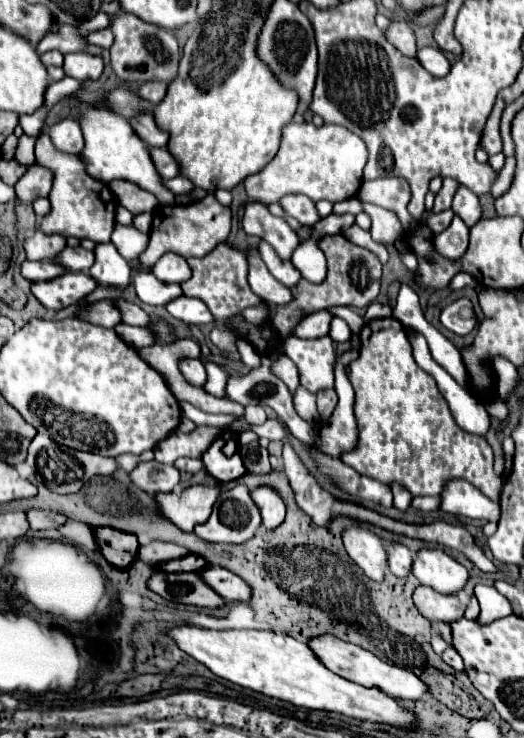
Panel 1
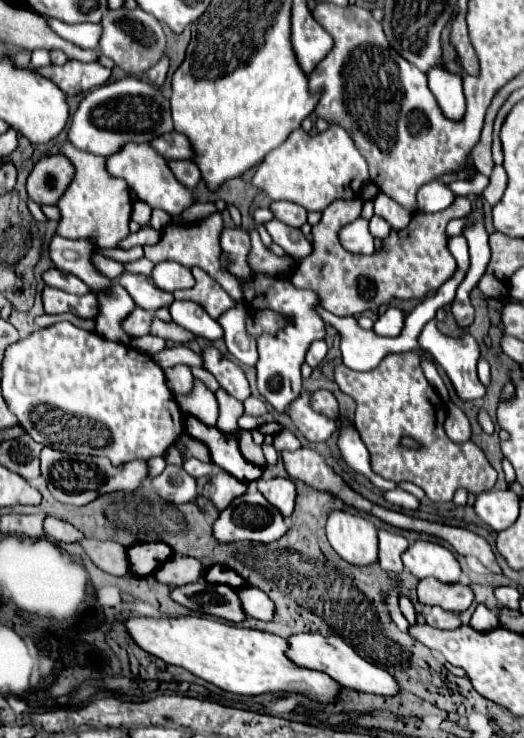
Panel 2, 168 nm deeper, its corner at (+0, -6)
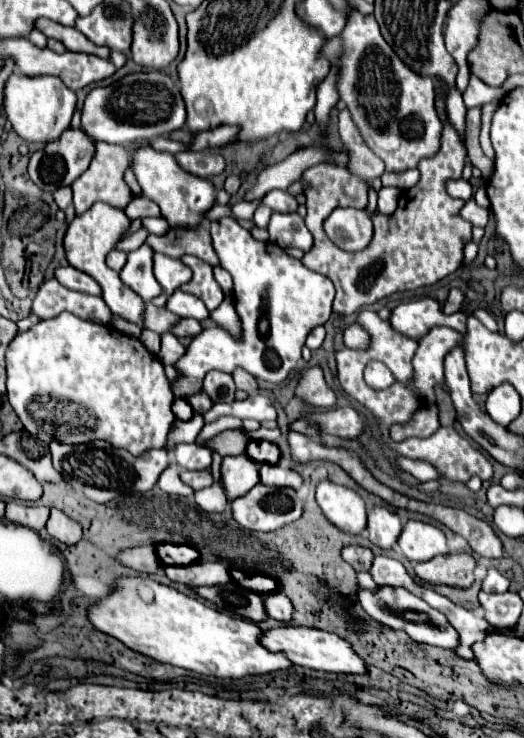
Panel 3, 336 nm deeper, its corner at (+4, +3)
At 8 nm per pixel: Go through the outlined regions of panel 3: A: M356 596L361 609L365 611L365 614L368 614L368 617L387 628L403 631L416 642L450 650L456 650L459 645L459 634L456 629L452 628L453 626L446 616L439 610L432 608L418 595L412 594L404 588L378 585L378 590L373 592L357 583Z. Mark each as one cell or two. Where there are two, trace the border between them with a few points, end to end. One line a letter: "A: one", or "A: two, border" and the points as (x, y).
A: one

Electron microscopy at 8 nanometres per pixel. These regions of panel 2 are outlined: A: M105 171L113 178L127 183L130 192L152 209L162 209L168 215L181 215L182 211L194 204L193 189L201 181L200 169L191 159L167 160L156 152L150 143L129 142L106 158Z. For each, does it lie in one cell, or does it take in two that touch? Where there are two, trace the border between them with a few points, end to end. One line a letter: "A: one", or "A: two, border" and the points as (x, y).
A: two, border (167, 160), (167, 167), (172, 174), (185, 187), (192, 190)

